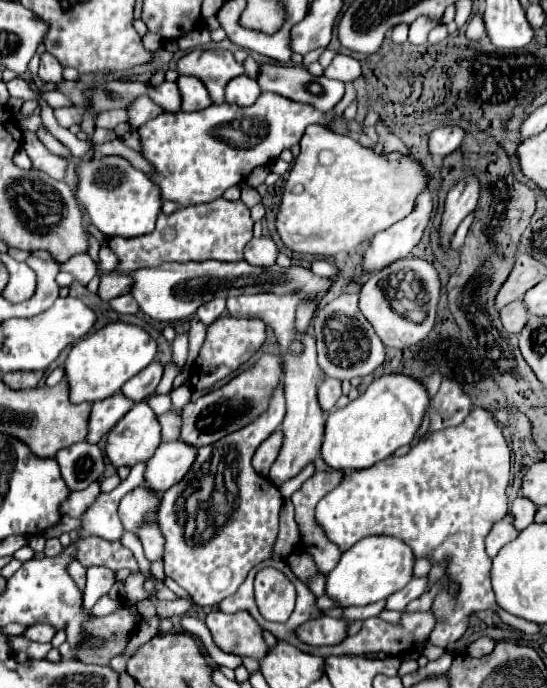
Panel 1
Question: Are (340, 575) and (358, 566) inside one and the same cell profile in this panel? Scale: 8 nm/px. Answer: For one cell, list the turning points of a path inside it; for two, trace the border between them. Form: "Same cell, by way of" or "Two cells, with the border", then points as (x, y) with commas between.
Same cell, by way of (349, 571)

